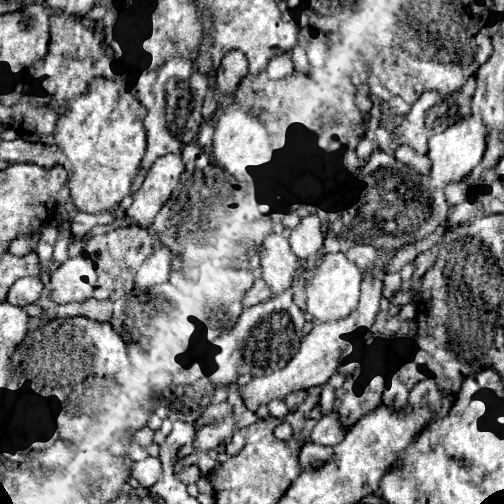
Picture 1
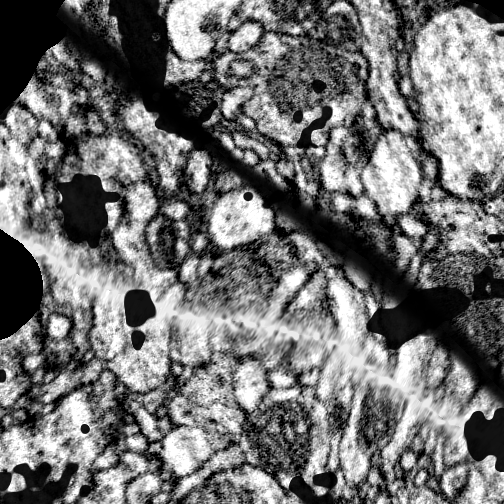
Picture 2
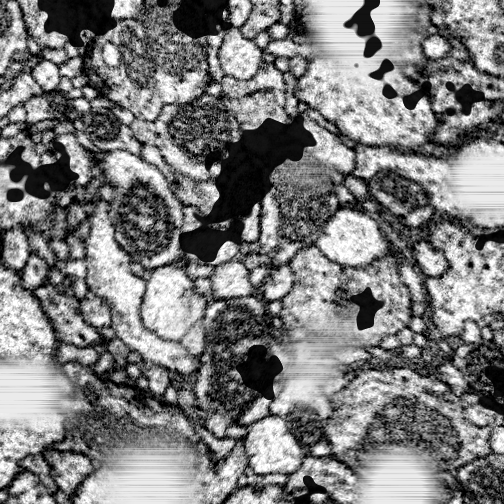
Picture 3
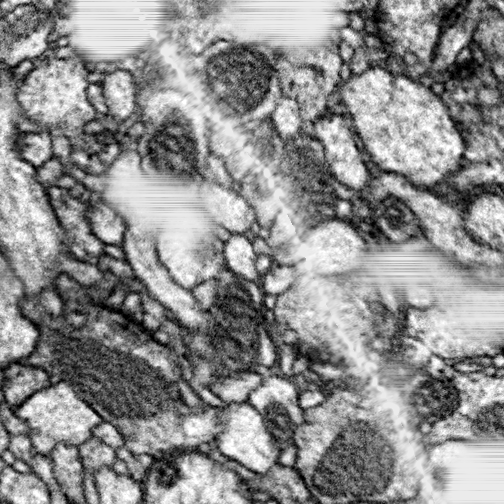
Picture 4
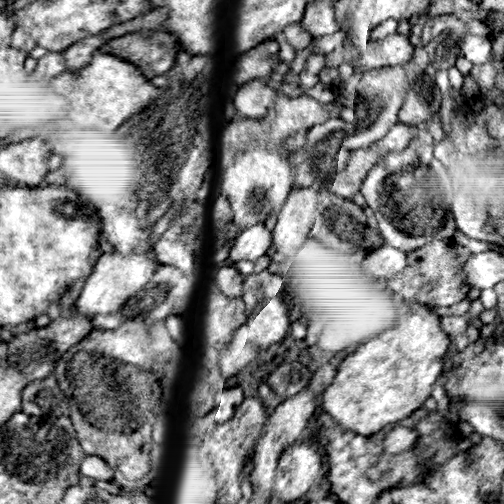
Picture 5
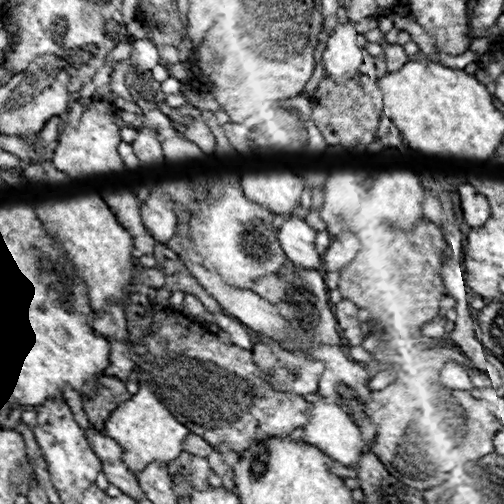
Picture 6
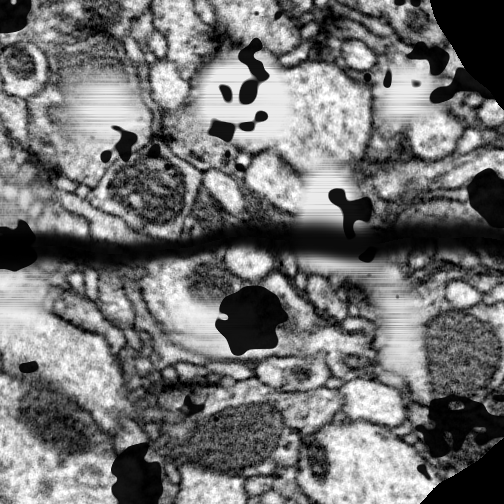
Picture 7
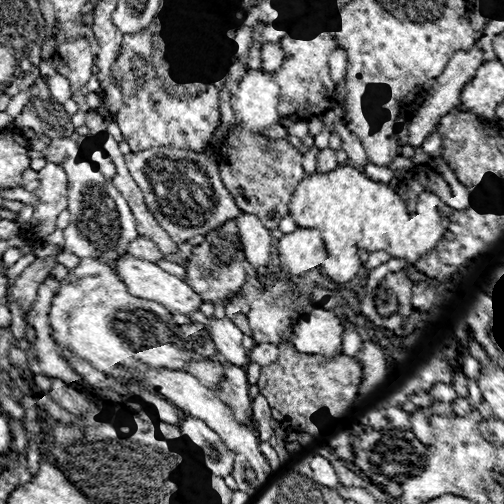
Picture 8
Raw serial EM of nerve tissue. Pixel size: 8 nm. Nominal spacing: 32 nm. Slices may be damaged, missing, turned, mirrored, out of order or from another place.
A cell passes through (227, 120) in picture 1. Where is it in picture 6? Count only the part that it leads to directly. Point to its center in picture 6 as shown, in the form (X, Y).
(398, 194)

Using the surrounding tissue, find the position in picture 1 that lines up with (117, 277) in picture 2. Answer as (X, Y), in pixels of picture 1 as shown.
(130, 109)

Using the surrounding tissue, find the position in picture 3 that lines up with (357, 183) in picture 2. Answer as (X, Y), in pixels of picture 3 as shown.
(279, 410)

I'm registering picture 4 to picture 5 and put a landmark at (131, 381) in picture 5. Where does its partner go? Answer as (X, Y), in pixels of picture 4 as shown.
(348, 444)

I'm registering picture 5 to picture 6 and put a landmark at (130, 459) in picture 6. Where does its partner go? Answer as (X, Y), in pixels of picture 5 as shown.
(66, 81)

